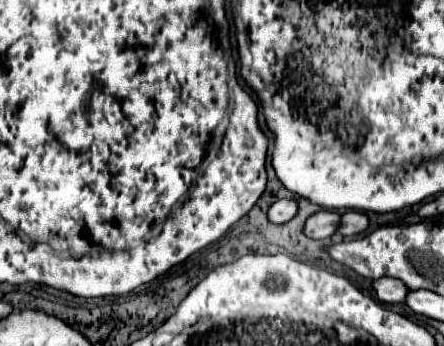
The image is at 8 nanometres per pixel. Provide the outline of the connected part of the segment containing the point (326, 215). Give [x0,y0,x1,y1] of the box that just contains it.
[305,211,341,239]

